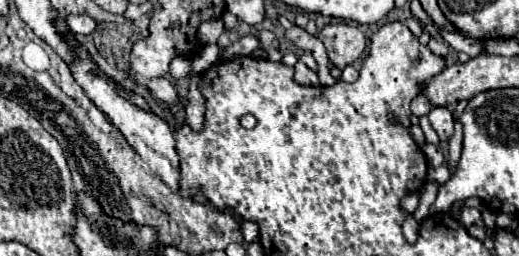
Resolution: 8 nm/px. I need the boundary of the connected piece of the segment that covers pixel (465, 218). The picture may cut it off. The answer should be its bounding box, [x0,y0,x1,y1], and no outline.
[458,206,481,228]

